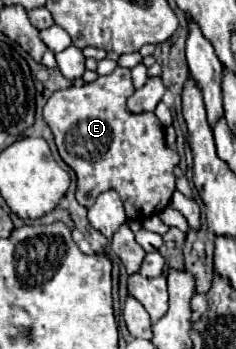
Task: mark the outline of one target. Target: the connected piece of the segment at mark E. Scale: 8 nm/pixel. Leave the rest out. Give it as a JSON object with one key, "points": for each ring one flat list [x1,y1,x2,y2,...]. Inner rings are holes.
{"points":[[119,66,113,74,99,76,81,88,57,90,47,100,43,118,55,136,63,162,77,174,77,202,91,208,99,194,115,190,123,200,127,218,143,222,167,208,175,190,173,168,179,164,179,152,167,146,163,124,155,114,127,112,125,102,133,92,131,70]]}

